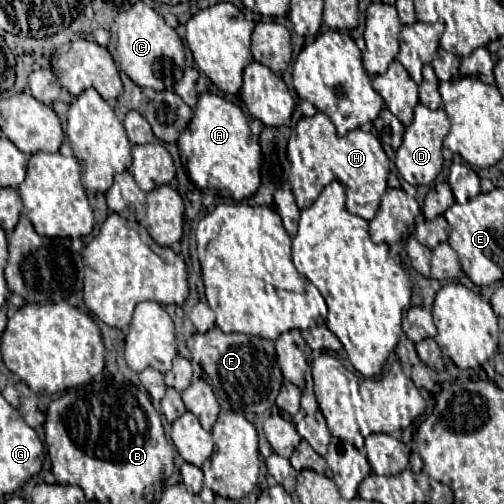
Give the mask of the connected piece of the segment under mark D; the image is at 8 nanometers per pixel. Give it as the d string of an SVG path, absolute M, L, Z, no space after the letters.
M418 103L414 109L414 121L406 127L404 139L400 149L396 151L396 167L400 175L410 183L410 185L428 185L432 183L438 173L442 171L442 141L450 131L450 119L444 109L428 109L426 105Z

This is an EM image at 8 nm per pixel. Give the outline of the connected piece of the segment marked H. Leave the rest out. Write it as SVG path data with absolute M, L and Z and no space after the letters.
M318 111L314 117L302 117L292 130L287 144L287 158L288 181L300 209L310 207L320 191L336 179L346 189L348 211L366 221L374 219L380 199L388 188L390 159L372 133L354 129L348 135L338 137L332 121Z

